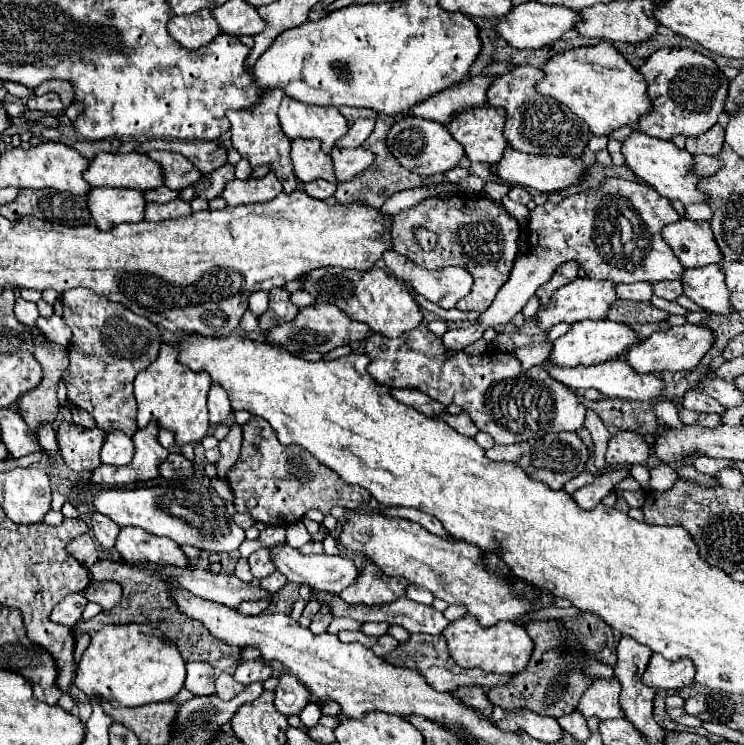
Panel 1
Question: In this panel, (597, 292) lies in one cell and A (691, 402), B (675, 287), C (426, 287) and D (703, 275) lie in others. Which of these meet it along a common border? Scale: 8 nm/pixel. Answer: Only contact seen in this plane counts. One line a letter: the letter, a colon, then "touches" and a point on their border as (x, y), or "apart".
A: apart
B: apart
C: apart
D: apart

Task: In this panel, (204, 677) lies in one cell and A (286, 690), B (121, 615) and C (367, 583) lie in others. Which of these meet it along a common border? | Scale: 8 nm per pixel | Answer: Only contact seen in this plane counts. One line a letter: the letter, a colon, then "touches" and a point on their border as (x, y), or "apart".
A: apart
B: touches (211, 666)
C: apart

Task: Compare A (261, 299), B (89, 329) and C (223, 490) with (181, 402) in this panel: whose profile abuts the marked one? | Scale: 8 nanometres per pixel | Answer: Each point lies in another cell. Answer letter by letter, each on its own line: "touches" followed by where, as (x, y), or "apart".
A: apart
B: touches (133, 383)
C: apart

